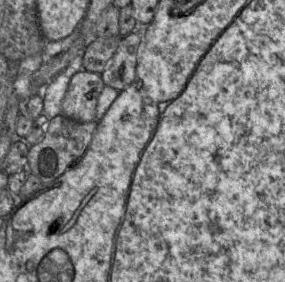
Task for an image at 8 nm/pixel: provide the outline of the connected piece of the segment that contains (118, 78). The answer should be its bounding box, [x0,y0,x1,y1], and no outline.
[103,30,141,92]

